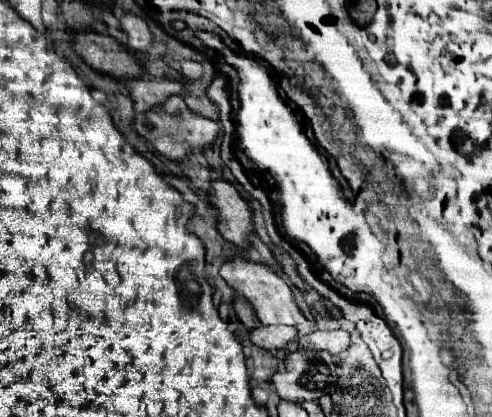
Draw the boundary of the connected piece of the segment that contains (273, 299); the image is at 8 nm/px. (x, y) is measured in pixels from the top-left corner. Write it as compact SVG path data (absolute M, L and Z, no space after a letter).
M231 257L221 265L219 275L227 281L229 287L233 287L237 293L241 293L253 305L253 309L263 325L275 325L275 323L297 325L299 321L305 321L303 313L299 311L299 307L293 301L293 293L291 293L289 285L263 263L253 263L253 261L241 259L241 257Z

